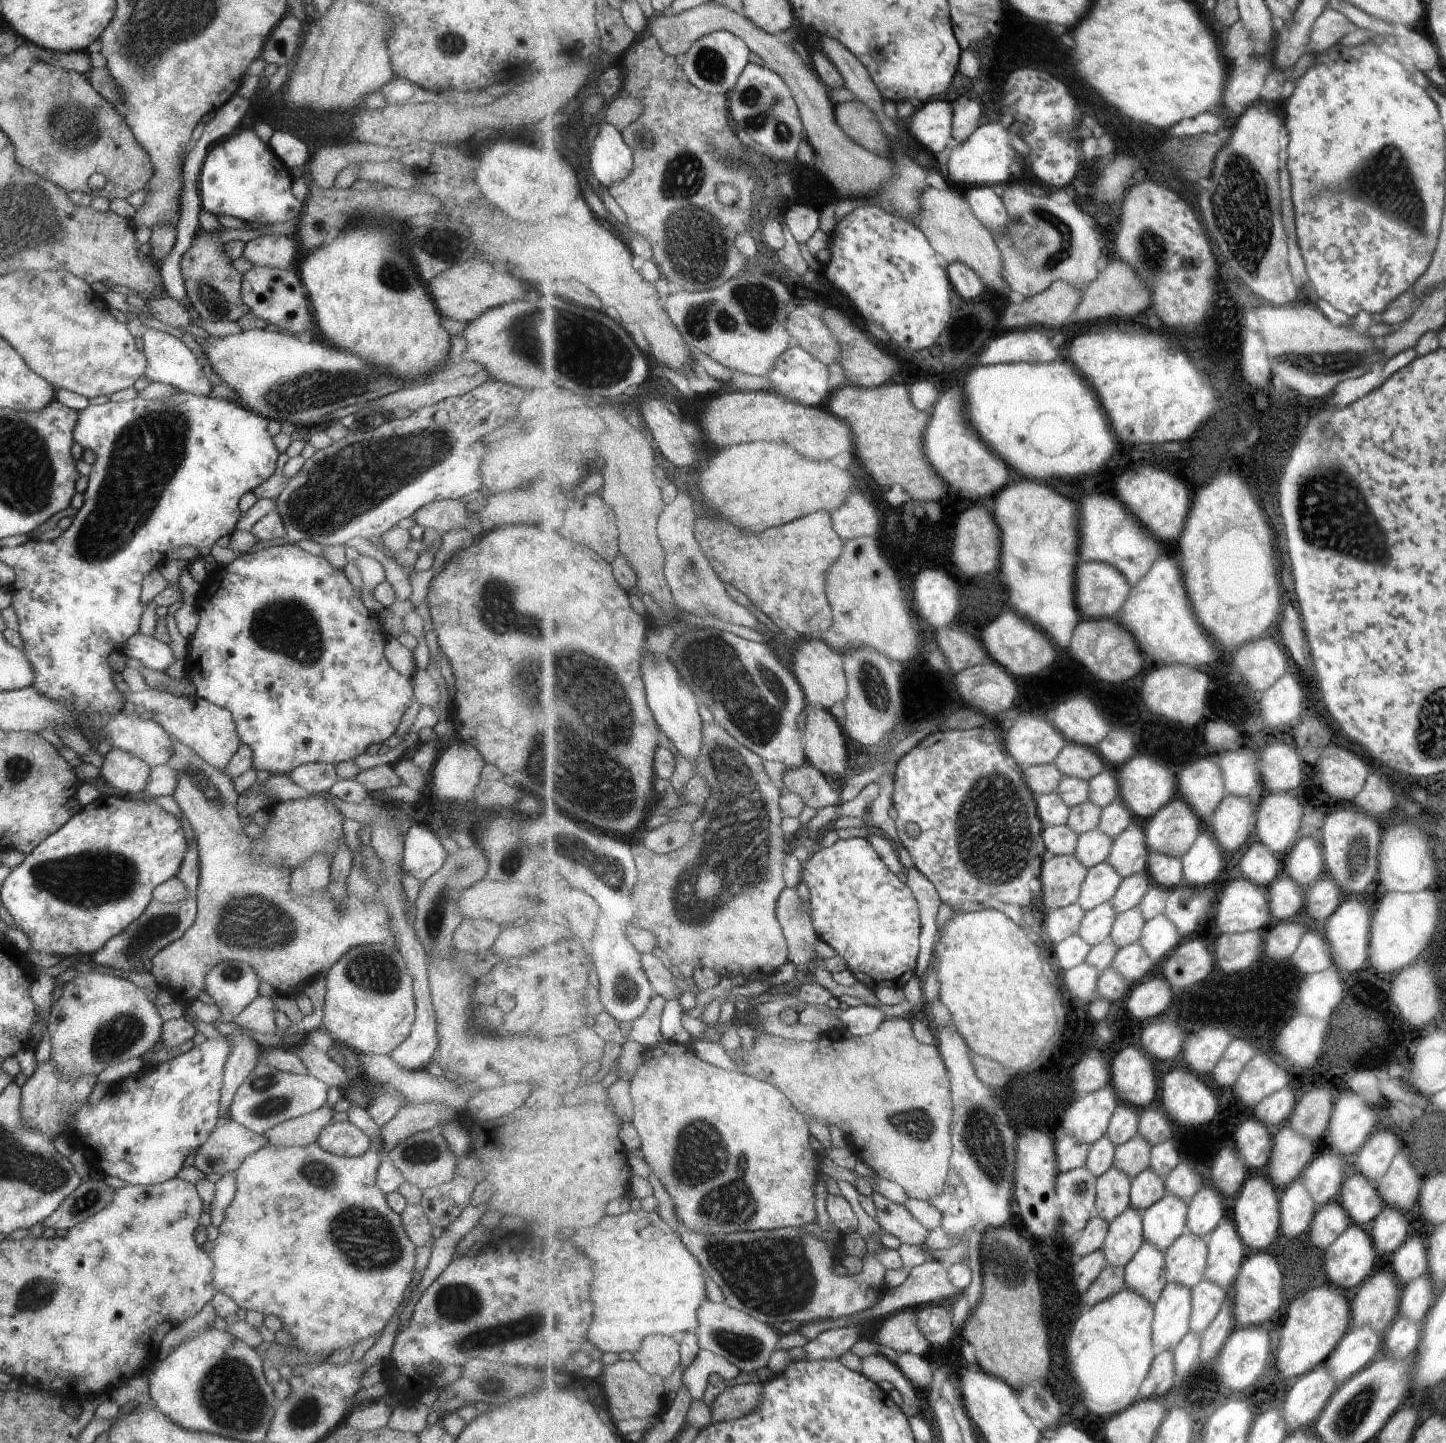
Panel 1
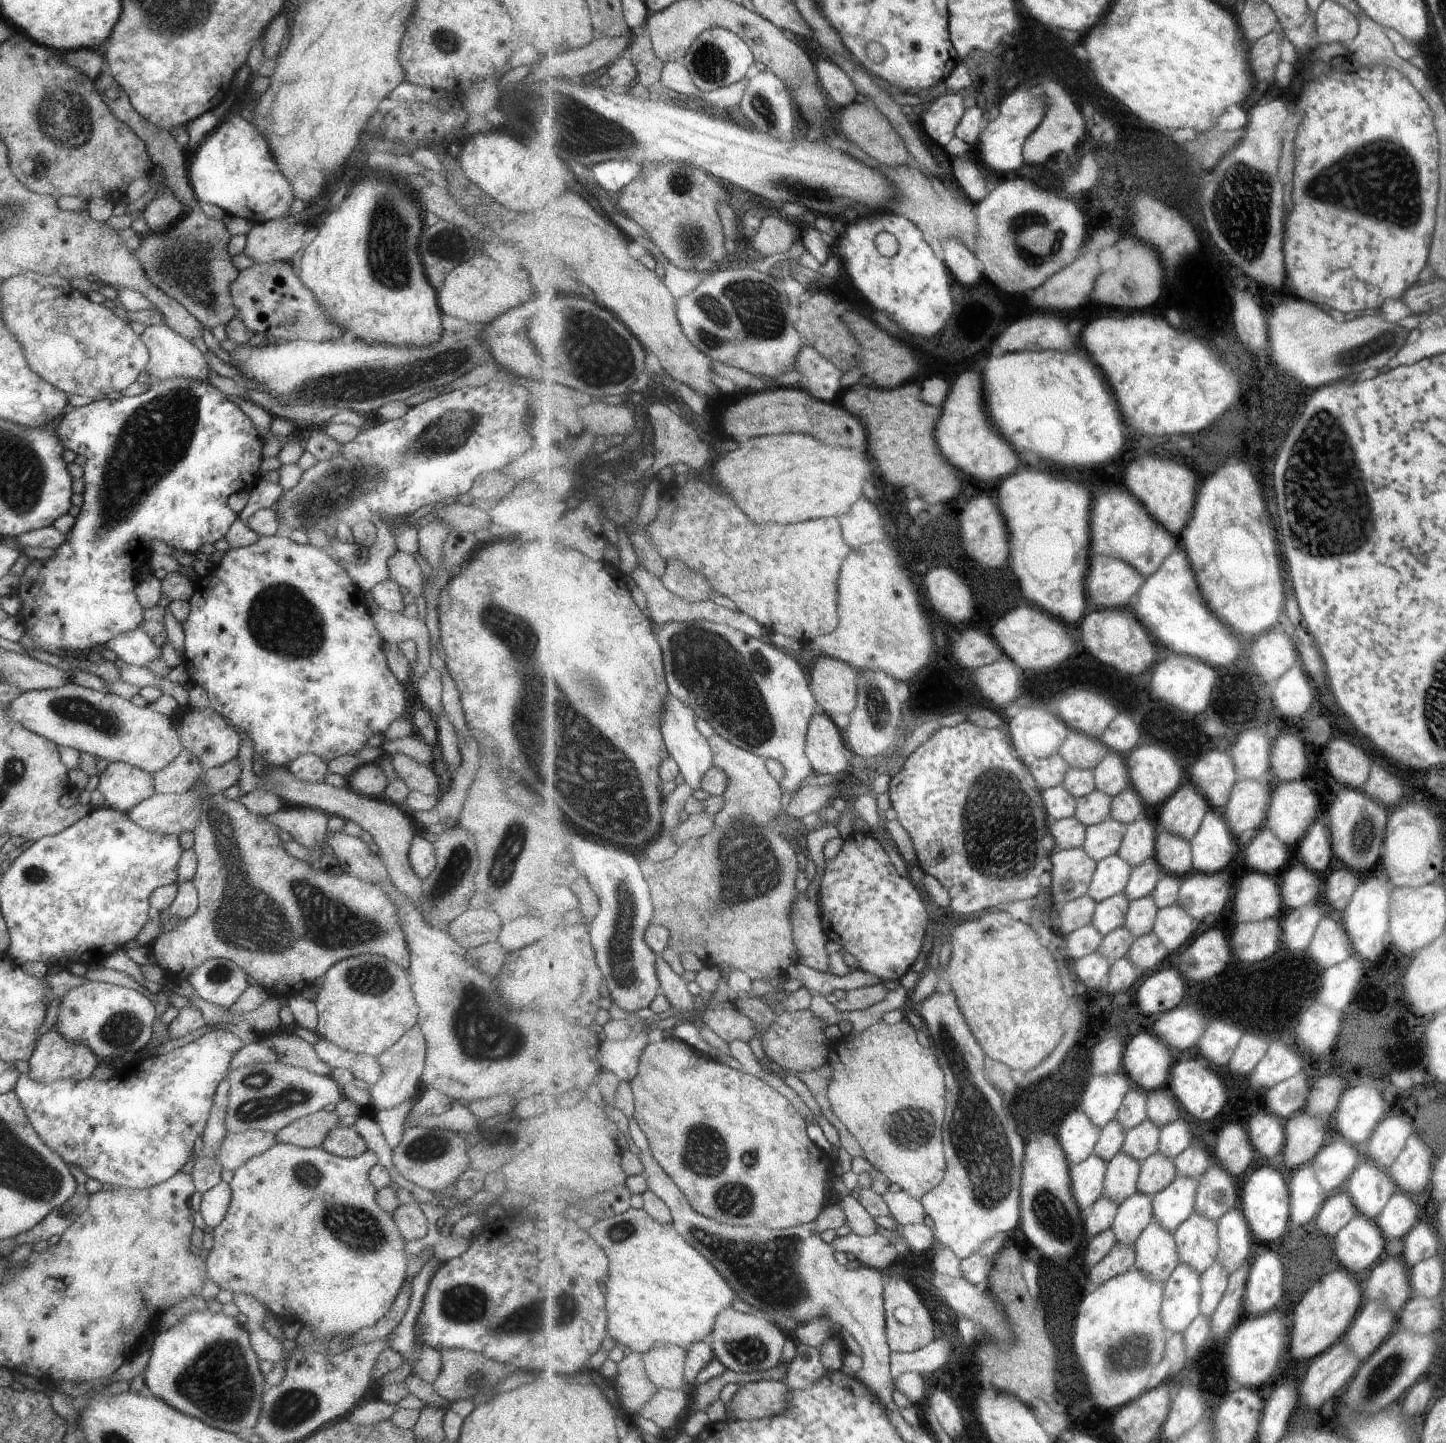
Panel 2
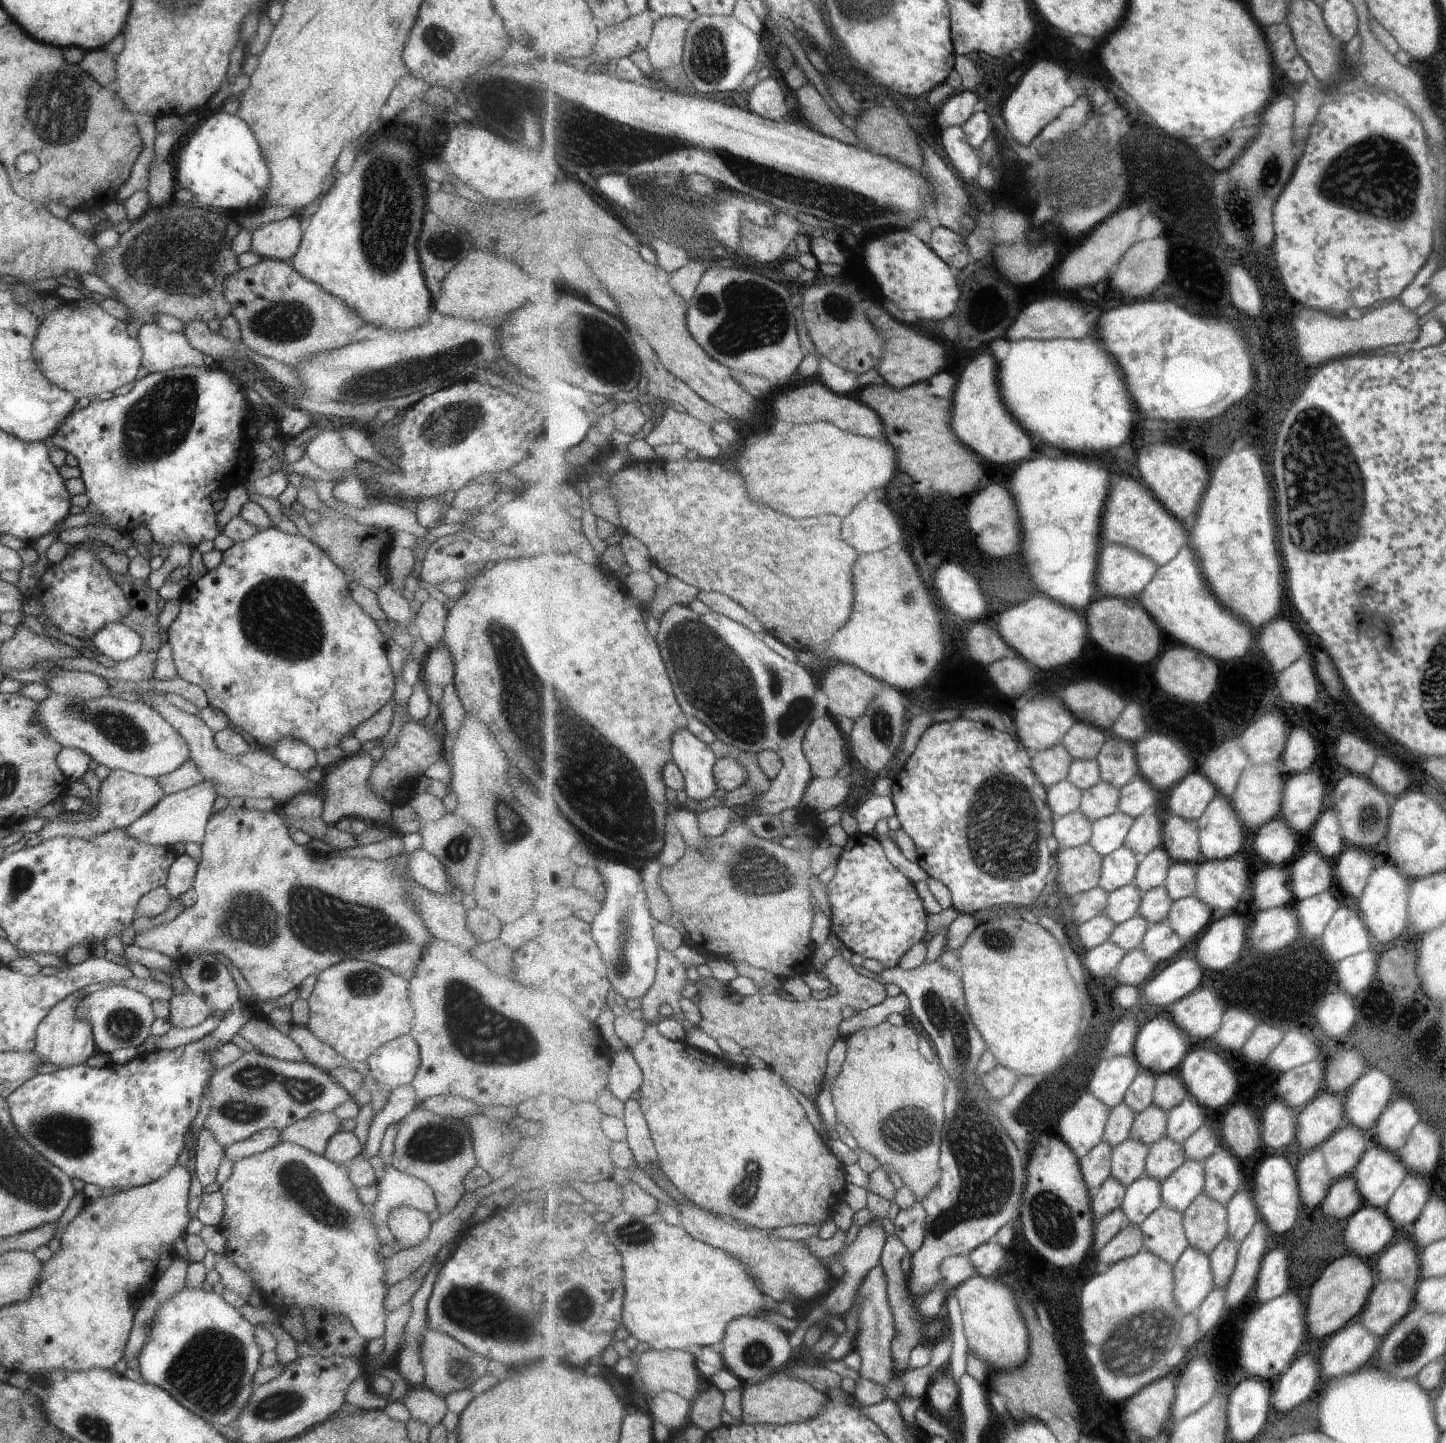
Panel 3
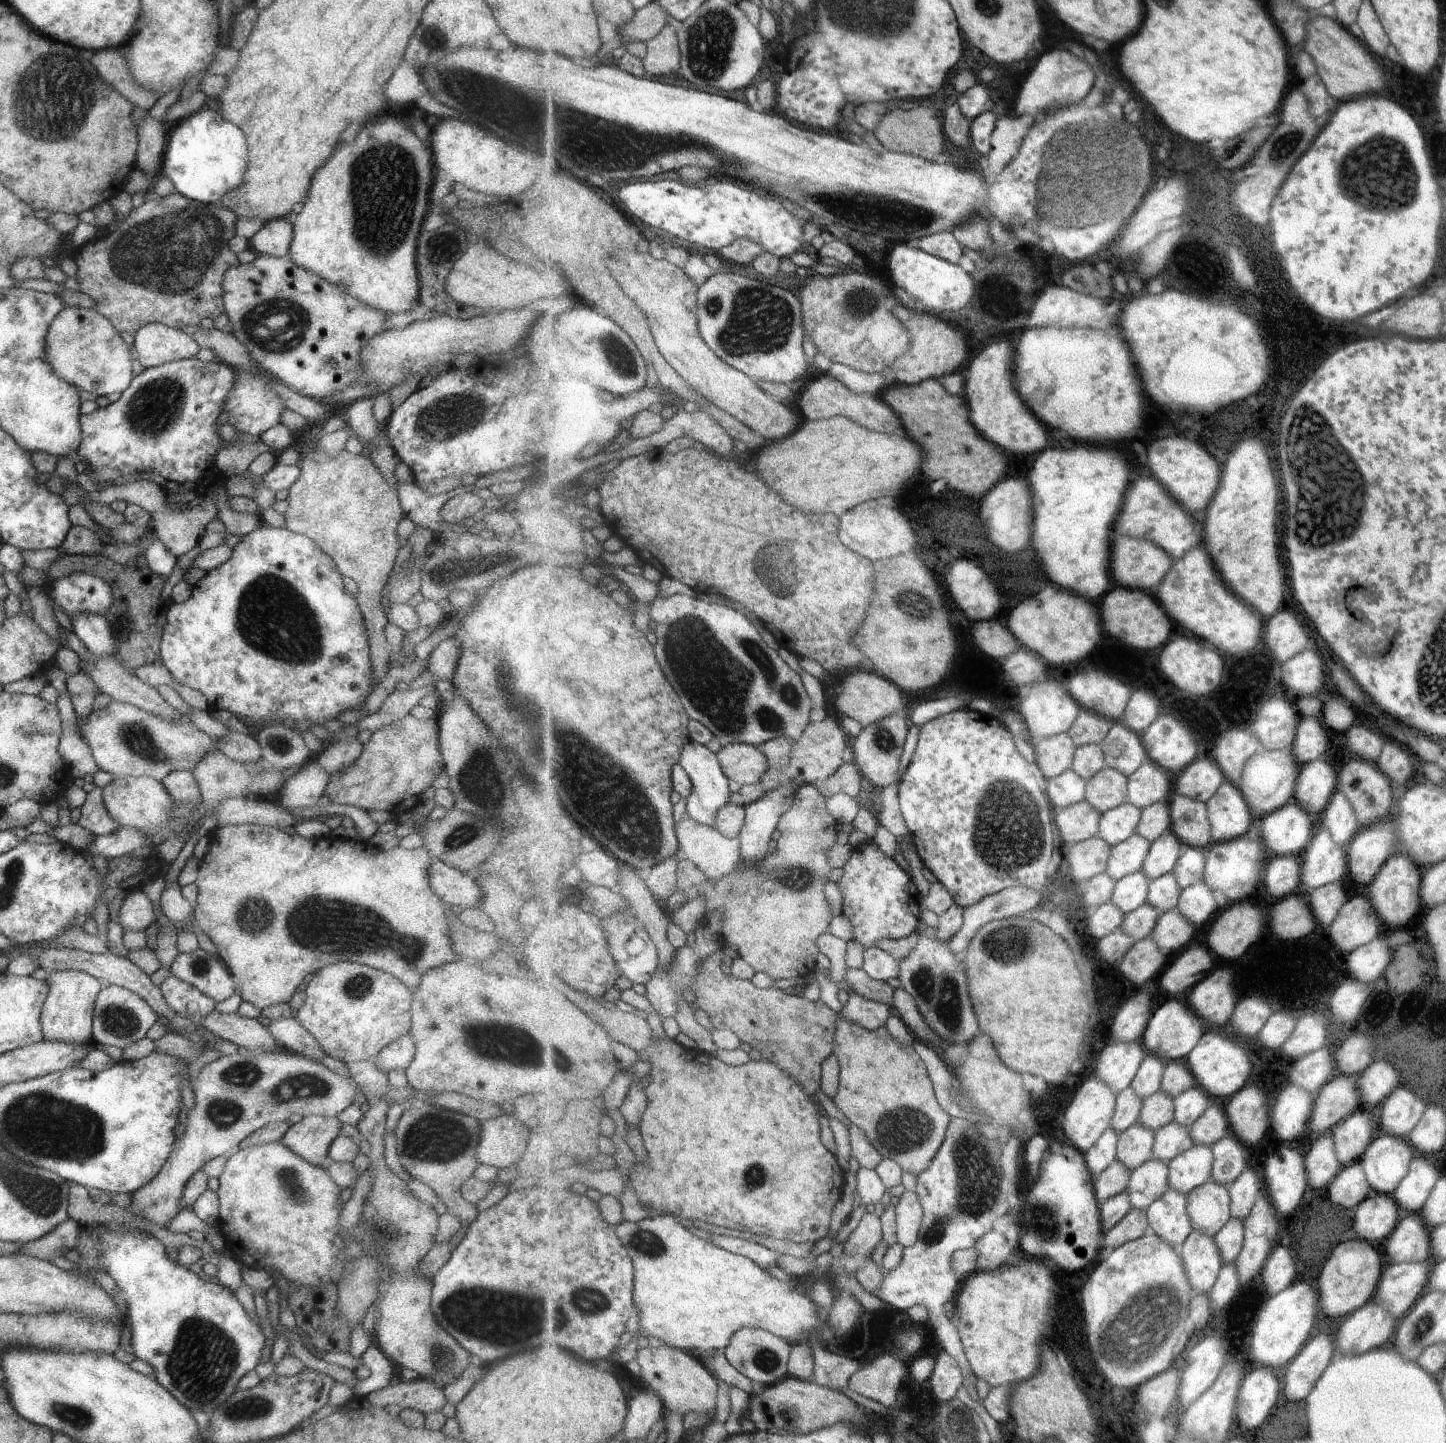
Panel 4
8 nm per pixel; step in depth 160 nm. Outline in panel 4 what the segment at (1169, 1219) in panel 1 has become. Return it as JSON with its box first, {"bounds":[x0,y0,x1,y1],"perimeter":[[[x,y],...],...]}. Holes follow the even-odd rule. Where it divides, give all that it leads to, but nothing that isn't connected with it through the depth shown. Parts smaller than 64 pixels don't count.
{"bounds":[1170,1145,1214,1196],"perimeter":[[[1196,1145],[1180,1154],[1170,1165],[1170,1186],[1185,1196],[1213,1180],[1214,1152],[1211,1147]]]}

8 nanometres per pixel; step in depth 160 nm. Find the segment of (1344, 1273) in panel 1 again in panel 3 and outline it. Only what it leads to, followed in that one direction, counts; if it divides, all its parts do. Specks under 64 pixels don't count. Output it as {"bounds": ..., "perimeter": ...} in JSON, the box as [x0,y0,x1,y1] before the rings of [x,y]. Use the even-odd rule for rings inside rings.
{"bounds":[1343,1206,1395,1258],"perimeter":[[[1373,1206],[1361,1208],[1348,1217],[1343,1230],[1343,1241],[1359,1258],[1375,1256],[1377,1252],[1381,1253],[1395,1234],[1389,1220],[1384,1210]]]}

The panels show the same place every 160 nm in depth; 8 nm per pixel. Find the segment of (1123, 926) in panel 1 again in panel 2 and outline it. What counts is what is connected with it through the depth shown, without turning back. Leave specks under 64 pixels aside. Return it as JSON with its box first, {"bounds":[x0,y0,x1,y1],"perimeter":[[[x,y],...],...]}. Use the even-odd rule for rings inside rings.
{"bounds":[1124,895,1159,939],"perimeter":[[[1152,895],[1135,900],[1131,903],[1124,928],[1127,928],[1135,939],[1153,931],[1159,908]]]}

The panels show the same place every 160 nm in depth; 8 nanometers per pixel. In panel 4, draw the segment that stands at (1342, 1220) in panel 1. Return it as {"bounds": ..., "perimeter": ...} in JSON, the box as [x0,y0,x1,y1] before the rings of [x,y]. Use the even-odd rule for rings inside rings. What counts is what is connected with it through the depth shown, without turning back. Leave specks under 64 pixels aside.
{"bounds":[1328,1164,1369,1209],"perimeter":[[[1351,1164],[1350,1167],[1343,1167],[1336,1174],[1328,1189],[1329,1198],[1344,1209],[1353,1209],[1358,1206],[1367,1196],[1369,1185],[1361,1164]]]}

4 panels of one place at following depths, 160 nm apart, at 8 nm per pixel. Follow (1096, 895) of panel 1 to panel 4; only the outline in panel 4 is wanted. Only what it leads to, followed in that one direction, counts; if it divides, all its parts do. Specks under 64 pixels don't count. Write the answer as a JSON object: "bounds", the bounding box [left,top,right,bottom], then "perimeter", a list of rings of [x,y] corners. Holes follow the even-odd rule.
{"bounds":[1106,834,1152,881],"perimeter":[[[1137,834],[1115,845],[1111,849],[1106,868],[1107,874],[1116,881],[1120,881],[1126,876],[1138,873],[1142,870],[1151,845],[1152,843]]]}

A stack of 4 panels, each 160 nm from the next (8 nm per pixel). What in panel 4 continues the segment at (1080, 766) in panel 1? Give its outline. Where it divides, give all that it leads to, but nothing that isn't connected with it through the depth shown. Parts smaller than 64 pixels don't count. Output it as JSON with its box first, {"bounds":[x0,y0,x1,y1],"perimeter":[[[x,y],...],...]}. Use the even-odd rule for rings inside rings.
{"bounds":[1068,707,1114,748],"perimeter":[[[1081,707],[1078,719],[1075,720],[1068,733],[1077,748],[1085,745],[1103,744],[1114,721],[1091,709]]]}

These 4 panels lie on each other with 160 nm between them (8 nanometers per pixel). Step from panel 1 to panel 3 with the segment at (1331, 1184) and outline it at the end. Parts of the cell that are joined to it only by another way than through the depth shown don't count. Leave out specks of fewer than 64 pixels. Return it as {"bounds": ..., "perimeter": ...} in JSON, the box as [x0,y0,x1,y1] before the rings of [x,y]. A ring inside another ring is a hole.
{"bounds":[1320,1124,1365,1179],"perimeter":[[[1347,1124],[1343,1128],[1339,1128],[1339,1132],[1335,1132],[1334,1136],[1320,1145],[1333,1179],[1351,1174],[1353,1164],[1358,1164],[1357,1160],[1365,1150],[1363,1142],[1365,1140],[1361,1136],[1361,1130]]]}

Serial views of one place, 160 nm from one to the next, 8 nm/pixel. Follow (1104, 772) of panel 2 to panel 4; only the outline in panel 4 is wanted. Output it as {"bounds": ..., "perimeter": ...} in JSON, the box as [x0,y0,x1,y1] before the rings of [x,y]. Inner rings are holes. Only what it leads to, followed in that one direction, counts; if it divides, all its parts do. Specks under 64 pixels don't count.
{"bounds":[1102,720,1149,777],"perimeter":[[[1117,720],[1114,721],[1102,745],[1106,756],[1106,766],[1128,777],[1149,760],[1141,734]]]}

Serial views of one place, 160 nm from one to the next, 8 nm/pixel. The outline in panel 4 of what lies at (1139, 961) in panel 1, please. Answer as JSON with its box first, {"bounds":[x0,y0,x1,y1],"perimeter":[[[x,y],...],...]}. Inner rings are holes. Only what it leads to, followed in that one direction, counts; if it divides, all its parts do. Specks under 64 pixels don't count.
{"bounds":[1151,908,1197,952],"perimeter":[[[1179,908],[1162,915],[1158,920],[1151,938],[1163,952],[1179,952],[1193,940],[1197,926],[1194,925]]]}

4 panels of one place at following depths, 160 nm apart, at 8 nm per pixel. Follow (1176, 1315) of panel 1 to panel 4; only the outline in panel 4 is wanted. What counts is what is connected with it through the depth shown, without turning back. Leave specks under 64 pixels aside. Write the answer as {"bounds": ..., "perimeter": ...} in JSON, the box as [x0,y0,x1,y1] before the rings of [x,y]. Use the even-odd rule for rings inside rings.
{"bounds":[1179,1230,1223,1294],"perimeter":[[[1194,1230],[1179,1253],[1183,1257],[1192,1290],[1197,1294],[1209,1293],[1218,1282],[1223,1266],[1216,1240]]]}

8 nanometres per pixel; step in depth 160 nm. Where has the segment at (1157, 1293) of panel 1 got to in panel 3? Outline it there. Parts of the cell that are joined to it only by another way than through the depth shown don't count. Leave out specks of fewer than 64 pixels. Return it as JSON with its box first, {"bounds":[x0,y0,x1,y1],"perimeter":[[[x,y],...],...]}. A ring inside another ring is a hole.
{"bounds":[1141,1205,1190,1265],"perimeter":[[[1164,1205],[1157,1208],[1141,1225],[1144,1249],[1155,1252],[1165,1262],[1175,1265],[1190,1248],[1185,1231],[1185,1214]]]}

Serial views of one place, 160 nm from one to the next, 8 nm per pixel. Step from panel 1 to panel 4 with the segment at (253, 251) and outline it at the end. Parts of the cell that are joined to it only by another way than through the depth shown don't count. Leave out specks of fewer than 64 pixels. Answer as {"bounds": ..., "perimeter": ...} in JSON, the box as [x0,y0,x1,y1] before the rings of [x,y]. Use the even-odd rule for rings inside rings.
{"bounds":[248,217,293,257],"perimeter":[[[283,217],[271,219],[248,240],[253,251],[274,257],[287,257],[293,225]]]}

